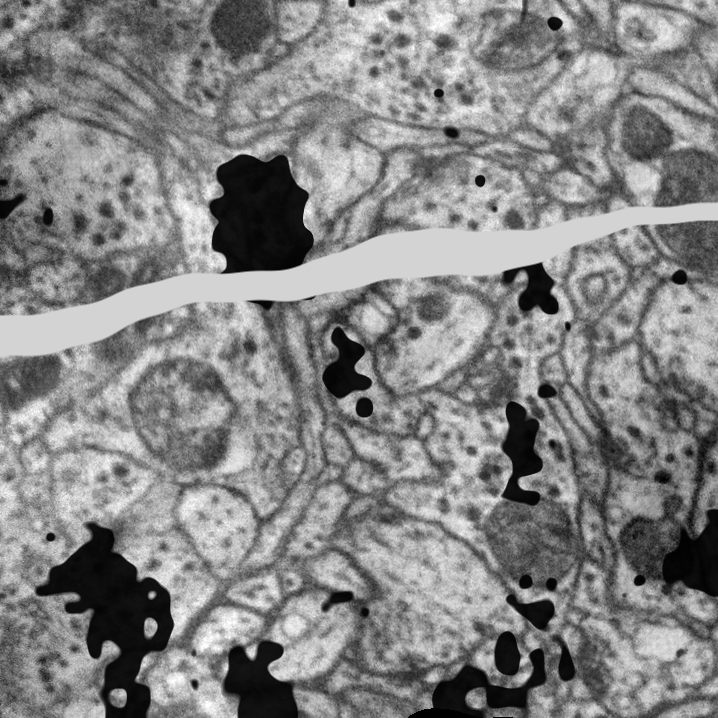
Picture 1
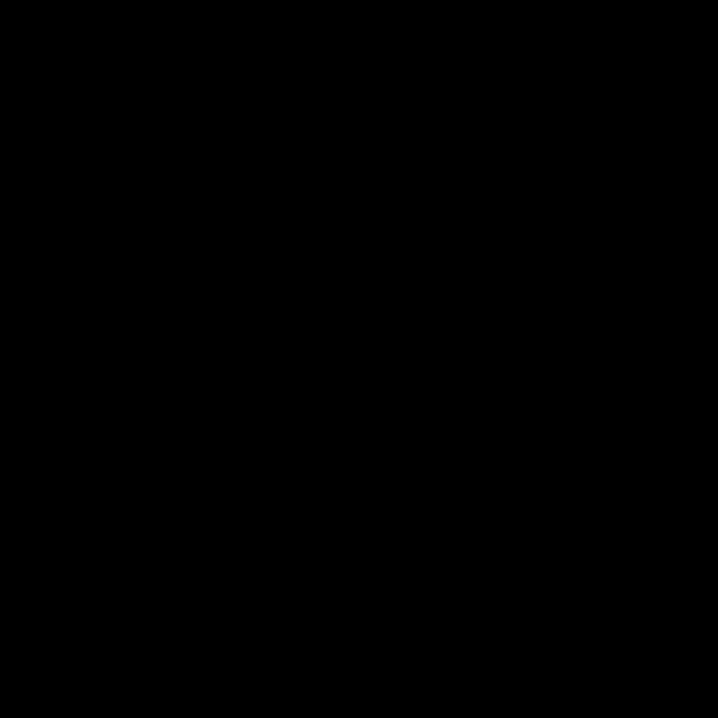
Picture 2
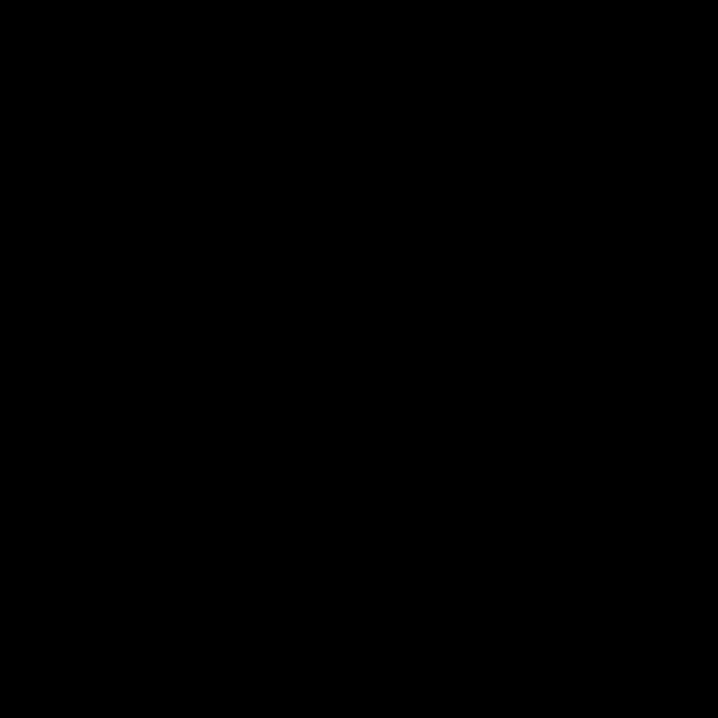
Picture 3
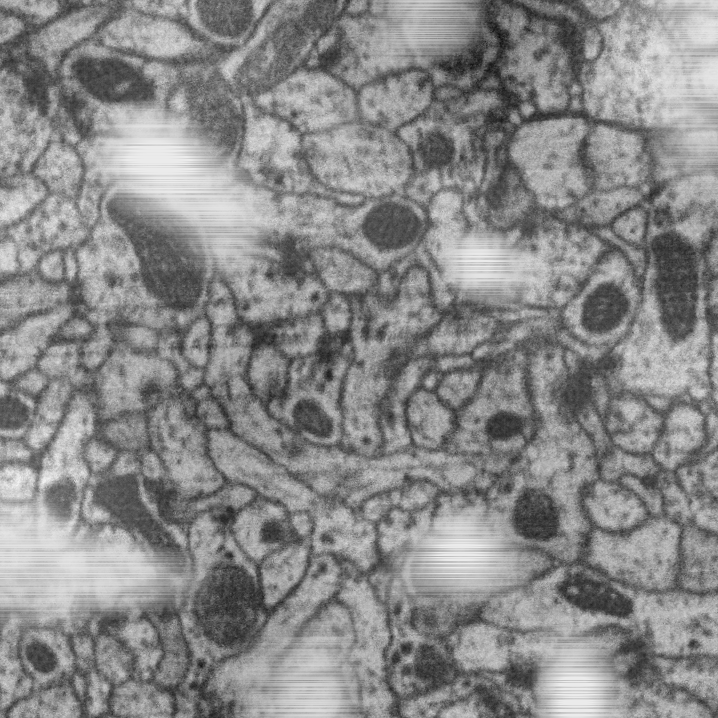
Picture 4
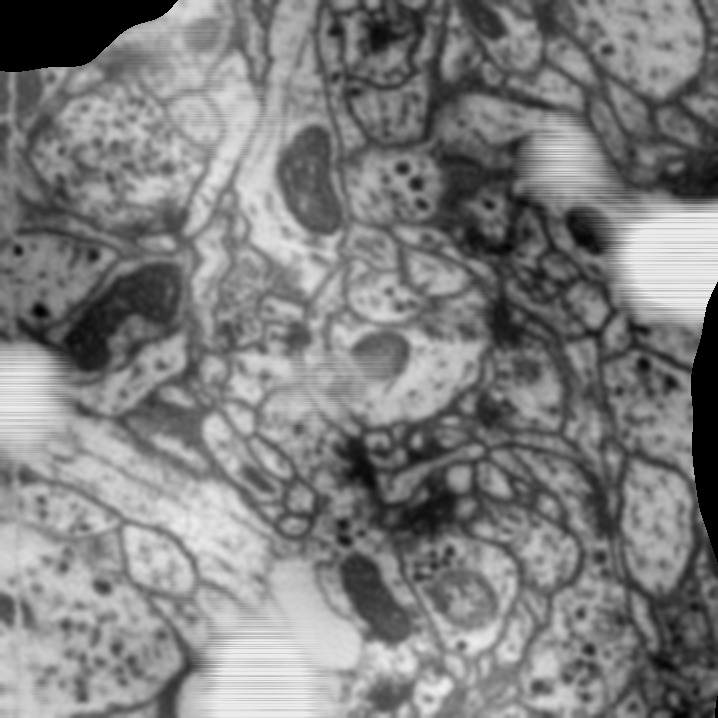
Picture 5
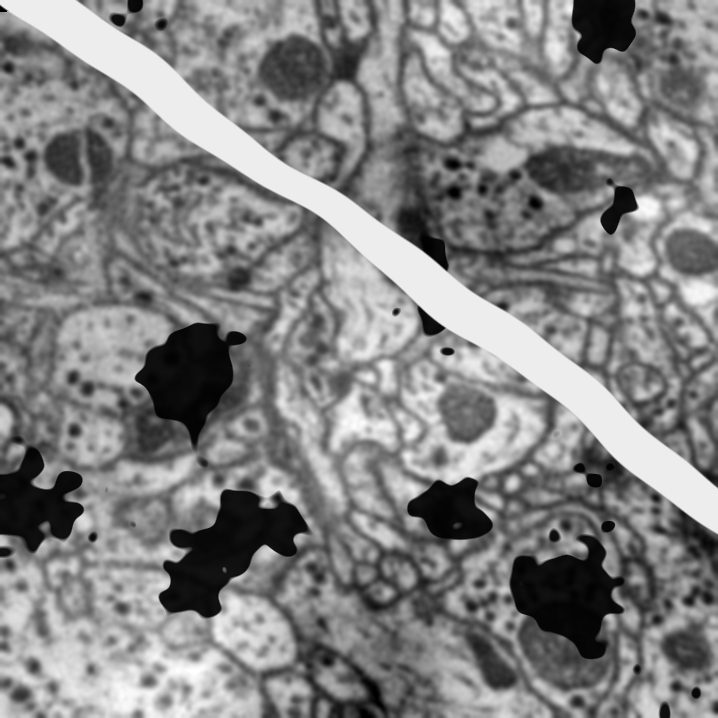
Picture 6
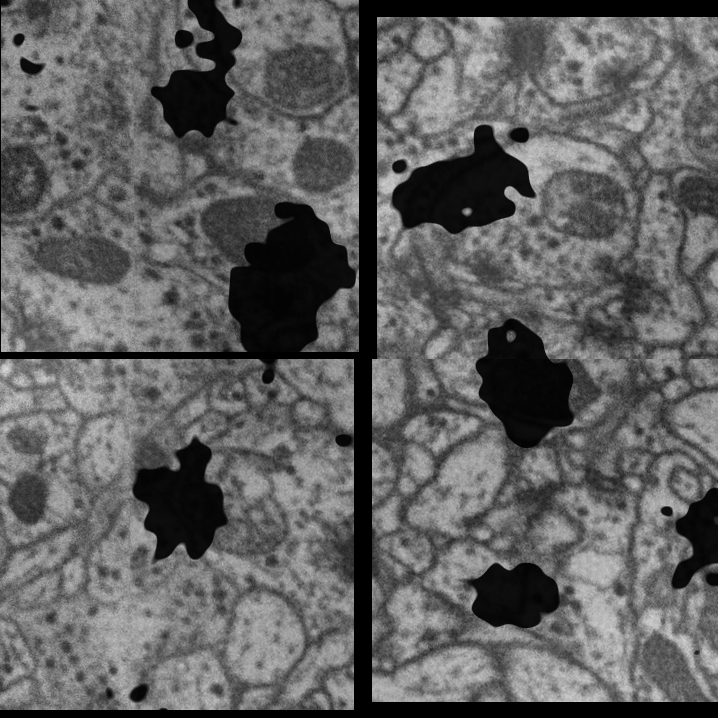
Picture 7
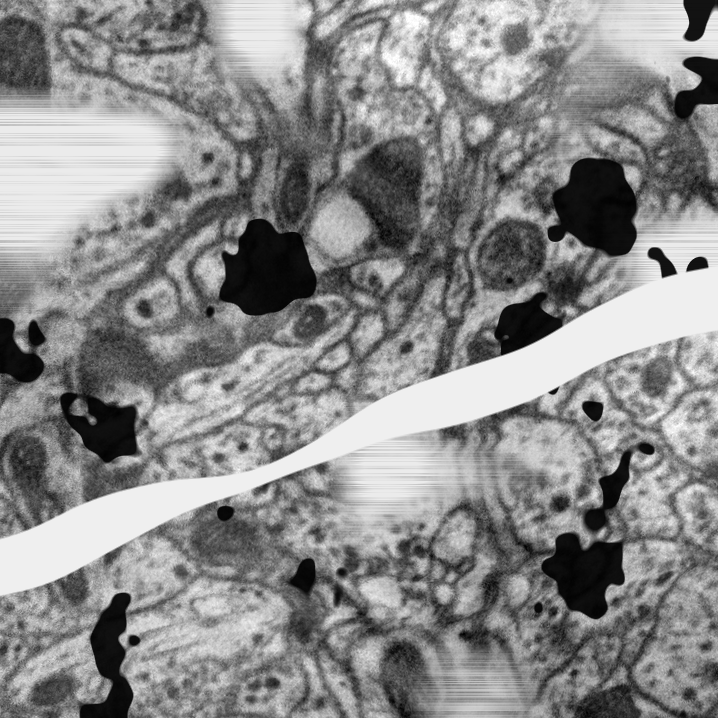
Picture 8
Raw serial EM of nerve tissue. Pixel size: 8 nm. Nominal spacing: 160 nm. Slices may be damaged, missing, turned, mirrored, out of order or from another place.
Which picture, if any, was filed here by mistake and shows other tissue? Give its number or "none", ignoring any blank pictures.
4

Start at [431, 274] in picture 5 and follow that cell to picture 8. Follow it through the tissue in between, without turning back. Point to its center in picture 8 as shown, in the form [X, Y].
[521, 257]

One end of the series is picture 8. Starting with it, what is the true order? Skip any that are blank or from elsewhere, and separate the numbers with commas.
8, 5, 6, 1, 7

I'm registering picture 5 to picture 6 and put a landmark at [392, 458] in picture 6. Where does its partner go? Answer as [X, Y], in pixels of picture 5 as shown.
[300, 406]

